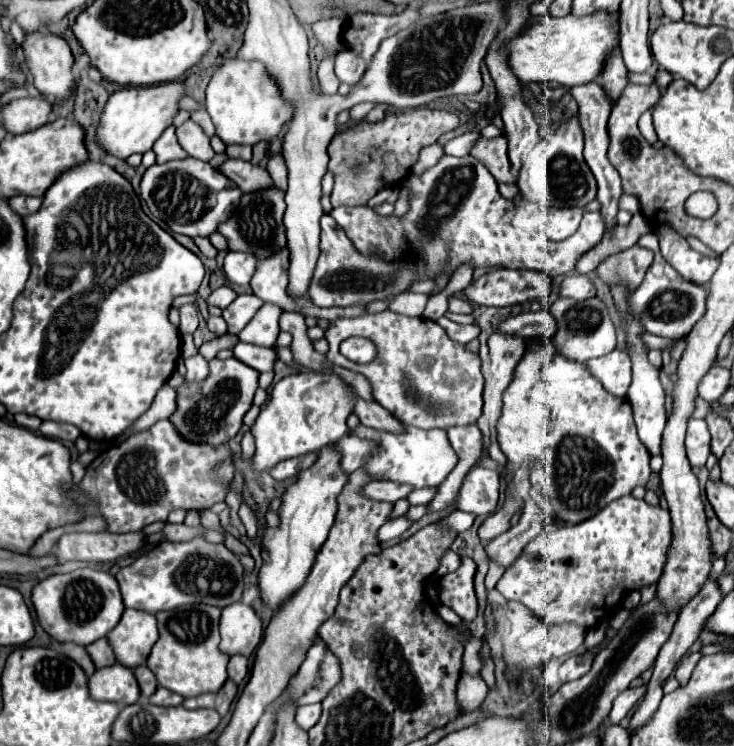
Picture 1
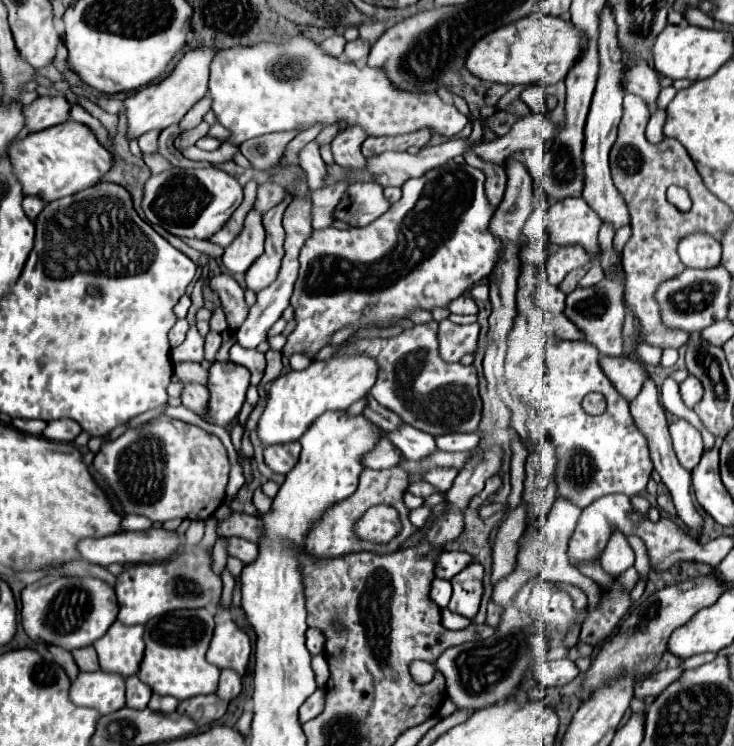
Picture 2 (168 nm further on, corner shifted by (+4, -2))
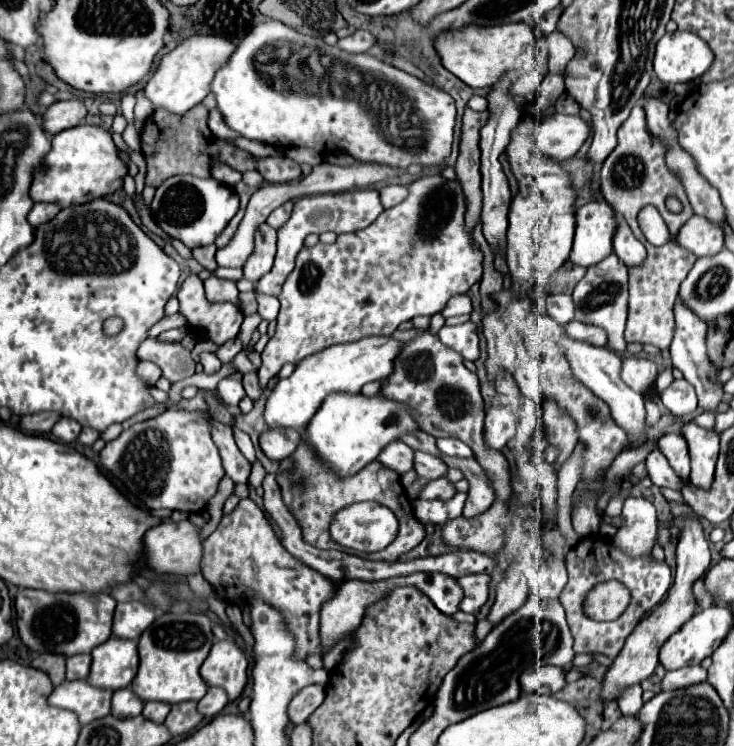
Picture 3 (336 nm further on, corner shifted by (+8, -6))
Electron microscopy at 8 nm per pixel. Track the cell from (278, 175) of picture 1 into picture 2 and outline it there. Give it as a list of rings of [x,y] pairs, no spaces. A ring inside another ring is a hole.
[[[288,192],[284,202],[268,210],[262,218],[262,224],[266,230],[266,250],[248,268],[248,274],[246,274],[246,286],[252,292],[260,292],[266,286],[270,286],[276,280],[276,274],[280,272],[282,258],[284,258],[284,236],[286,236],[284,226],[282,226],[282,214],[288,208],[290,200],[292,200],[292,194]]]

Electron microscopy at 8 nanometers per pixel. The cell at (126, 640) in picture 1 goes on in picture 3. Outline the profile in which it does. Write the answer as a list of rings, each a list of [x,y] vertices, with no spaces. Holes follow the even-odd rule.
[[[110,638],[92,650],[88,682],[96,688],[120,690],[130,686],[138,670],[138,648],[134,640]]]

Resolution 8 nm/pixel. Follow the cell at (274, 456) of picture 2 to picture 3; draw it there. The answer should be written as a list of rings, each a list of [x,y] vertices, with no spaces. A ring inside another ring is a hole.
[[[264,430],[260,436],[260,448],[270,460],[288,458],[300,444],[300,432],[296,430]]]

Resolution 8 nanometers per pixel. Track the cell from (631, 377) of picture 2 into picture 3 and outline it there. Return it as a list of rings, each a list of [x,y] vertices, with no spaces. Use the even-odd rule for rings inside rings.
[[[630,356],[622,362],[622,380],[636,392],[644,394],[658,378],[658,364],[650,358]]]

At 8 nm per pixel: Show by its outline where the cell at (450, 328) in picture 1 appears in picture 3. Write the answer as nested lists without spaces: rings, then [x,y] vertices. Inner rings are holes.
[[[464,322],[460,326],[442,326],[438,332],[442,344],[450,346],[458,354],[462,354],[466,360],[476,362],[480,358],[480,338],[476,324]]]

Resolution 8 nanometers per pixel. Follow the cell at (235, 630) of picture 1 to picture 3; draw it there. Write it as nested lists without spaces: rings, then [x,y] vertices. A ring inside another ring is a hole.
[[[222,640],[212,646],[200,668],[200,676],[208,686],[224,688],[230,702],[234,702],[248,682],[248,660],[234,642]]]

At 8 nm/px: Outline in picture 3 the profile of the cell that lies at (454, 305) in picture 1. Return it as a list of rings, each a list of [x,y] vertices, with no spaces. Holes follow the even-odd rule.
[[[466,294],[454,296],[452,300],[448,300],[448,306],[444,306],[444,310],[440,312],[444,318],[448,316],[460,316],[460,314],[470,314],[472,312],[472,304],[470,298]]]

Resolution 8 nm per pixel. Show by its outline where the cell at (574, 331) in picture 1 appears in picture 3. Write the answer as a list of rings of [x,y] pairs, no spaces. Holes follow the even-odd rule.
[[[610,254],[600,264],[590,266],[586,276],[574,288],[574,304],[576,304],[576,320],[600,326],[608,332],[608,348],[622,352],[626,350],[624,326],[628,318],[628,268],[616,254]]]

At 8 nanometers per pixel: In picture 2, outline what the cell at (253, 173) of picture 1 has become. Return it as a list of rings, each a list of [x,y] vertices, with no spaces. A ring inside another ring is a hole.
[[[264,182],[258,186],[258,194],[256,194],[256,202],[254,202],[254,210],[258,212],[266,212],[272,206],[276,206],[280,200],[284,198],[284,188],[276,182]]]

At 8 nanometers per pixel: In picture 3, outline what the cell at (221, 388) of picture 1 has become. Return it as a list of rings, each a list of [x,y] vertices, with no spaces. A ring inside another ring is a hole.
[[[230,374],[228,378],[220,380],[218,384],[218,394],[224,400],[224,404],[238,404],[246,394],[244,394],[244,386],[242,386],[242,374]]]

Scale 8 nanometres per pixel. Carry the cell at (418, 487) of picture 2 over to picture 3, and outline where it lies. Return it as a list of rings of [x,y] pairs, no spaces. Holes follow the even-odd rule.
[[[440,478],[440,480],[434,480],[434,482],[426,484],[424,490],[422,490],[422,494],[420,494],[420,498],[424,498],[424,500],[434,500],[434,498],[438,498],[438,500],[450,500],[454,494],[456,494],[454,482],[446,480],[446,478]]]

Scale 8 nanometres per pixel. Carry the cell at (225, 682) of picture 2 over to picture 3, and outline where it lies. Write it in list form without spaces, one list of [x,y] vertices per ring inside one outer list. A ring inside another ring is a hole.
[[[212,686],[208,688],[206,696],[196,702],[196,710],[200,710],[200,714],[206,718],[214,718],[226,704],[228,704],[228,696],[224,694],[224,690]]]

